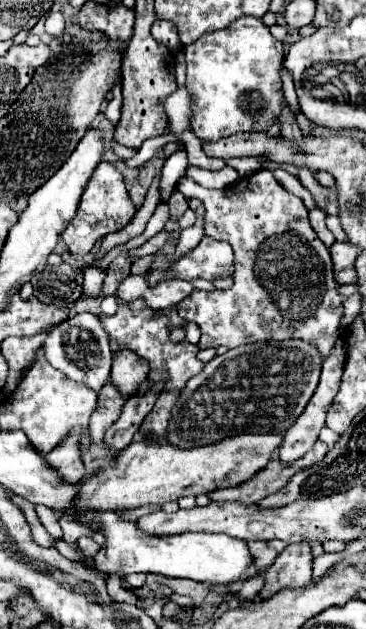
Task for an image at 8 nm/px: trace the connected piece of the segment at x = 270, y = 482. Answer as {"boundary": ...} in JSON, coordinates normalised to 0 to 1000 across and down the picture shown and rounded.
{"boundary":[[[861,703],[855,712],[817,731],[795,734],[795,738],[773,738],[762,731],[735,734],[713,750],[702,750],[680,766],[664,766],[658,773],[642,776],[609,776],[609,779],[582,779],[571,782],[577,795],[631,795],[631,798],[669,798],[669,801],[697,801],[713,792],[751,785],[751,779],[768,779],[773,773],[784,773],[790,760],[801,760],[801,754],[877,734],[877,728],[888,728],[893,722],[893,709],[877,703]]]}

